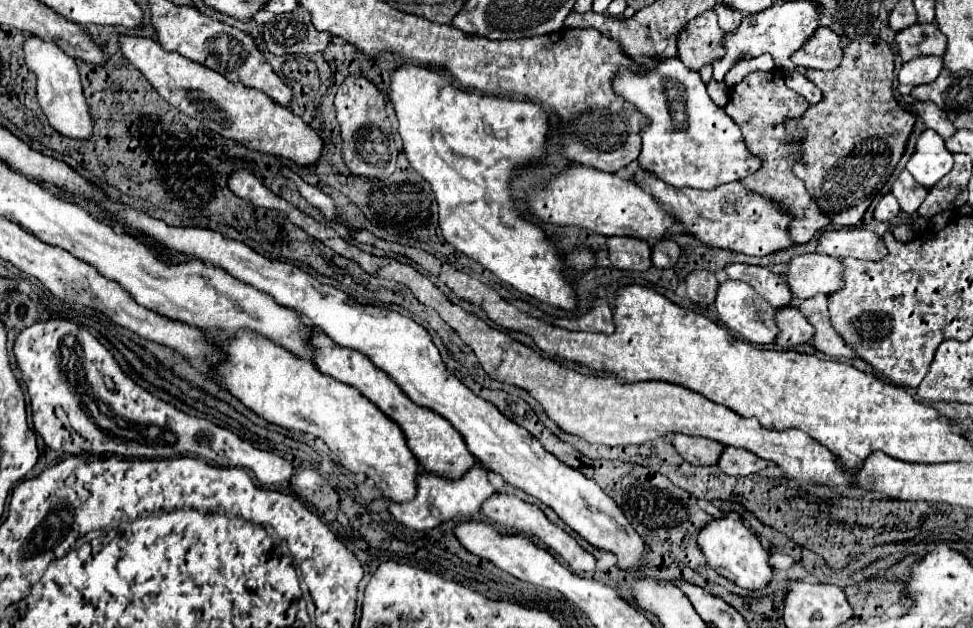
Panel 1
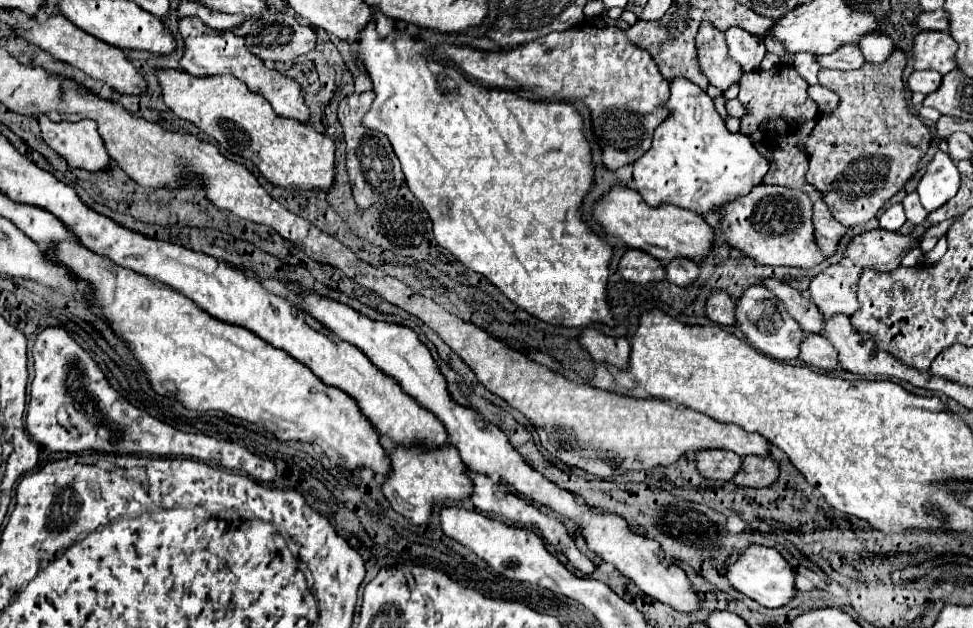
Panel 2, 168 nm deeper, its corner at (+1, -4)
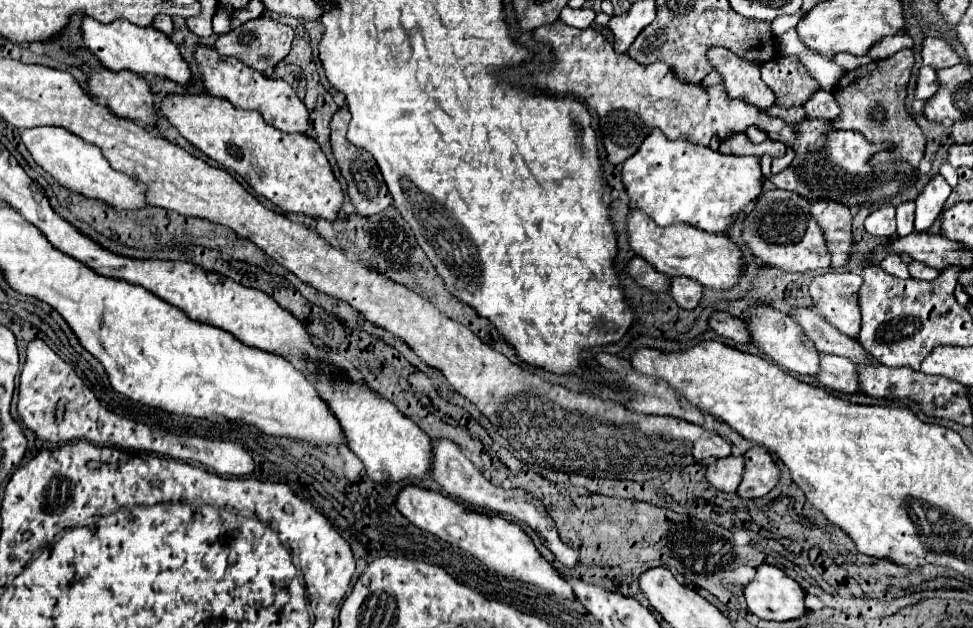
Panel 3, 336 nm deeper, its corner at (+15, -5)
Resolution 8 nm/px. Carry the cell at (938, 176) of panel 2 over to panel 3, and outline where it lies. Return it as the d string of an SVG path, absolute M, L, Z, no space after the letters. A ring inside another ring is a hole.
M936 176L934 180L928 182L924 192L916 198L916 222L914 222L916 232L926 232L936 222L936 218L944 210L944 202L950 196L950 192L952 188L946 184L942 176Z

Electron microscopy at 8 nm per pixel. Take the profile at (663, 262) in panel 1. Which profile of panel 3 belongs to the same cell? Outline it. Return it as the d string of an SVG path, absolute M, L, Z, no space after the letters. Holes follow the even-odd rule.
M676 276L670 280L670 294L680 308L694 310L702 300L702 286L684 276Z

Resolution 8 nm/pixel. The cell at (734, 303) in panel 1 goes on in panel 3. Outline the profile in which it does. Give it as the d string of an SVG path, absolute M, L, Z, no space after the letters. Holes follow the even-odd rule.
M754 306L750 312L756 312L756 316L748 318L748 330L752 334L752 342L760 346L760 350L772 358L774 364L778 364L782 370L790 370L796 374L806 374L806 376L816 376L820 368L820 354L814 346L814 342L802 332L802 328L786 314L768 308L768 306Z

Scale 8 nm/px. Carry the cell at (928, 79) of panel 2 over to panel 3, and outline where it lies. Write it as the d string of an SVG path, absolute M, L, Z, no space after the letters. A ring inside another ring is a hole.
M922 66L920 74L918 74L918 82L916 82L916 98L932 98L938 92L938 78L936 78L936 70L932 66Z

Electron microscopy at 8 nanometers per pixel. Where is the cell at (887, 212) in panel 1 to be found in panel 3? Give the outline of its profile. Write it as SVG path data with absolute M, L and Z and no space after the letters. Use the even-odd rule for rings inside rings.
M882 206L866 218L866 232L876 238L892 238L896 234L894 206Z

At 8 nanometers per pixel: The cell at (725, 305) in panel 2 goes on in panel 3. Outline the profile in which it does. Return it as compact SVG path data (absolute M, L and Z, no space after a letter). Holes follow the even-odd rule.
M714 312L712 318L710 318L710 328L718 334L718 336L724 336L724 338L730 338L738 344L748 344L750 342L750 332L748 332L748 326L730 316L728 312Z

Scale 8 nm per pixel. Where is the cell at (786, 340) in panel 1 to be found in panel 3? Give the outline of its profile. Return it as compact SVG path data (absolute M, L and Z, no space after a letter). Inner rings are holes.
M820 354L820 374L816 376L818 382L830 390L842 392L842 394L856 394L862 392L858 386L858 368L850 360L844 360L842 356L828 356Z

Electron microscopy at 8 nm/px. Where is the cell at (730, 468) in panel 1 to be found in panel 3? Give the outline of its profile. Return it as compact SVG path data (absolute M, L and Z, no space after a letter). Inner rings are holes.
M762 446L750 448L746 454L746 470L744 480L738 488L738 496L742 498L762 498L766 496L780 480L780 468L772 460L770 452Z

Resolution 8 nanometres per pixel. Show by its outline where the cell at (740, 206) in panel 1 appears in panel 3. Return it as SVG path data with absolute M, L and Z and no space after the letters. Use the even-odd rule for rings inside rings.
M788 190L762 192L756 208L744 220L742 238L754 256L784 272L812 272L832 266L824 232L810 214L810 204Z

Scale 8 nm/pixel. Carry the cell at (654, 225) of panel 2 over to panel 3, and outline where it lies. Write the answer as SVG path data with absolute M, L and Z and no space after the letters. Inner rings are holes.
M632 210L628 218L628 238L632 250L648 260L658 272L664 272L668 276L686 276L696 282L700 282L704 288L712 290L730 290L734 284L738 284L744 260L742 250L724 234L708 234L700 232L698 228L688 226L658 226L652 218L644 216L640 210Z

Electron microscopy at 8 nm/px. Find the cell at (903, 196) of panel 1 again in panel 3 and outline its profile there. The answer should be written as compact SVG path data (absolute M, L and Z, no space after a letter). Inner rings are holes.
M904 202L896 208L898 220L898 236L908 236L914 232L914 202Z

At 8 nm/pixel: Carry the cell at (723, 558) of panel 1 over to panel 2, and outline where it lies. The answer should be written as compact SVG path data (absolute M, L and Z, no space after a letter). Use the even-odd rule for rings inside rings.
M756 543L748 545L744 553L738 553L738 559L734 563L726 565L726 577L734 589L738 589L740 593L744 593L746 597L754 599L764 607L782 607L794 595L794 571L786 563L786 559L772 547Z

